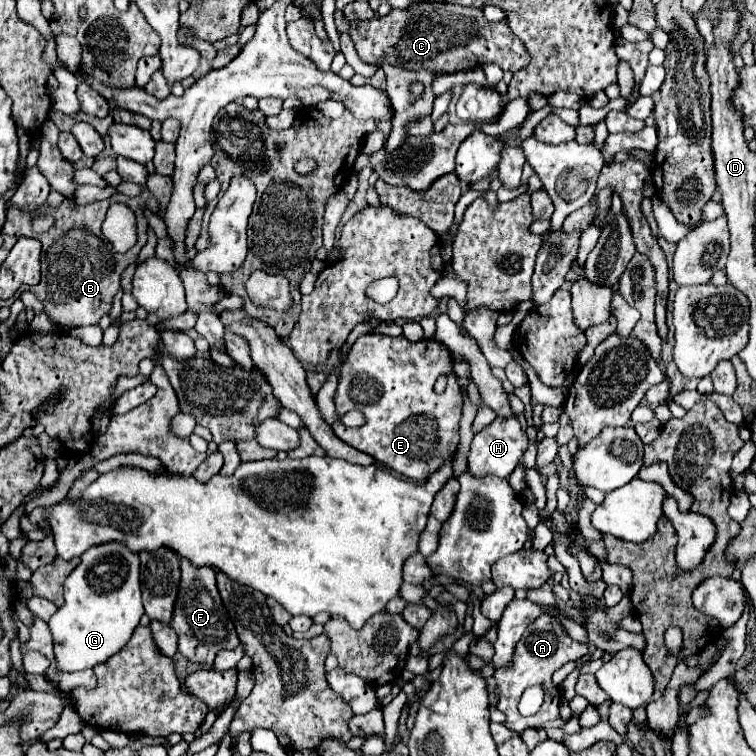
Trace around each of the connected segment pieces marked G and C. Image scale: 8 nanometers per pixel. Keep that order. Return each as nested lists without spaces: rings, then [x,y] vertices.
[[[107,541],[103,545],[93,545],[91,549],[87,549],[87,553],[81,555],[81,561],[75,567],[75,571],[71,571],[71,575],[65,581],[63,607],[59,607],[57,613],[49,619],[59,671],[81,671],[107,661],[129,641],[133,629],[139,625],[141,615],[143,603],[139,579],[139,555],[131,553],[127,545],[123,545],[123,541]]]
[[[411,1],[405,9],[393,9],[389,15],[369,21],[353,21],[349,27],[349,35],[355,43],[355,49],[363,63],[377,65],[387,57],[393,65],[403,65],[403,69],[439,69],[439,75],[449,75],[465,69],[485,67],[489,63],[501,65],[503,71],[519,71],[529,63],[529,53],[525,51],[523,43],[511,33],[505,21],[491,23],[483,17],[481,9],[475,7],[461,7],[451,3],[427,3],[427,1]]]

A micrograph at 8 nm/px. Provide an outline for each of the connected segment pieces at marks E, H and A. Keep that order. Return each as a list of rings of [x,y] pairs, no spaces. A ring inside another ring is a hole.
[[[361,335],[353,343],[341,367],[335,407],[339,419],[355,407],[361,407],[361,413],[365,415],[361,431],[347,429],[341,421],[331,425],[341,441],[371,455],[377,463],[405,475],[411,481],[429,479],[437,469],[451,461],[457,451],[463,393],[453,371],[449,347],[437,343],[435,339],[421,339],[413,343],[403,335]],[[441,375],[447,375],[447,389],[437,395],[433,385]],[[413,415],[427,415],[431,419],[409,419]]]
[[[497,417],[489,427],[485,427],[481,433],[475,435],[469,453],[469,471],[475,473],[475,477],[497,475],[507,479],[511,471],[517,467],[525,449],[527,449],[527,435],[521,431],[519,421],[515,417],[507,417],[507,419]]]
[[[541,615],[537,617],[529,627],[527,631],[523,633],[521,641],[517,643],[515,647],[515,653],[513,653],[513,661],[509,667],[505,669],[495,669],[495,681],[497,681],[497,687],[499,687],[499,701],[497,701],[497,709],[505,713],[507,721],[505,721],[505,727],[511,729],[511,731],[525,731],[529,727],[543,727],[545,723],[549,721],[555,721],[559,719],[559,703],[561,699],[553,699],[551,695],[545,695],[545,701],[543,701],[543,707],[539,709],[539,713],[531,715],[531,717],[521,717],[519,711],[517,711],[517,703],[521,699],[521,693],[531,687],[531,685],[541,685],[545,691],[549,687],[553,687],[553,681],[551,681],[551,675],[561,667],[565,665],[567,661],[573,661],[573,659],[581,659],[583,655],[587,655],[587,645],[585,643],[579,643],[579,641],[573,641],[567,631],[563,629],[563,625],[559,621],[555,621],[551,615]]]

